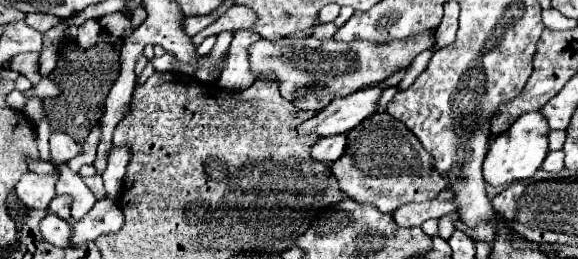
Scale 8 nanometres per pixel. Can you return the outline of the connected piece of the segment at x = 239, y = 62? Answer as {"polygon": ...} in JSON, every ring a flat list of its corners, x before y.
{"polygon":[[248,29,234,33,226,67,218,79,220,87,224,87,224,89,246,89,248,85,252,85,256,81,252,71,250,71,250,63,248,63,248,47,252,43,256,43,258,39,260,37]]}

